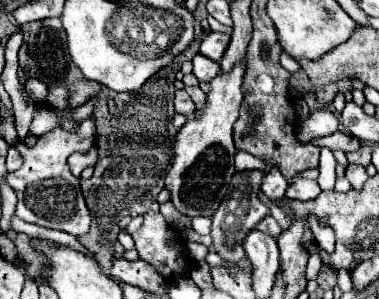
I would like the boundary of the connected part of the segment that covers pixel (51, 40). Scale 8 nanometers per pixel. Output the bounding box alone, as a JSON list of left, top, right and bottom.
[18,18,100,106]

